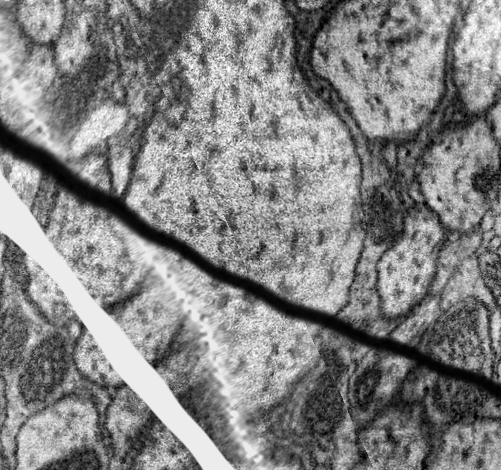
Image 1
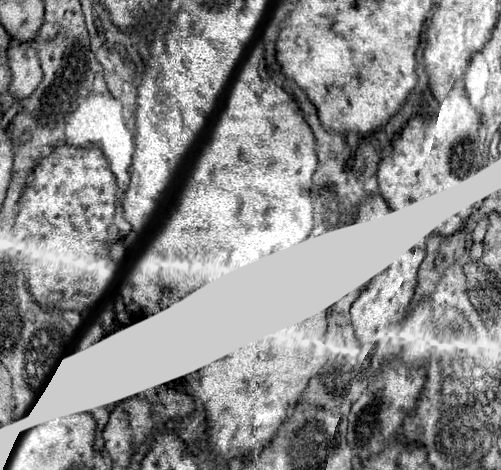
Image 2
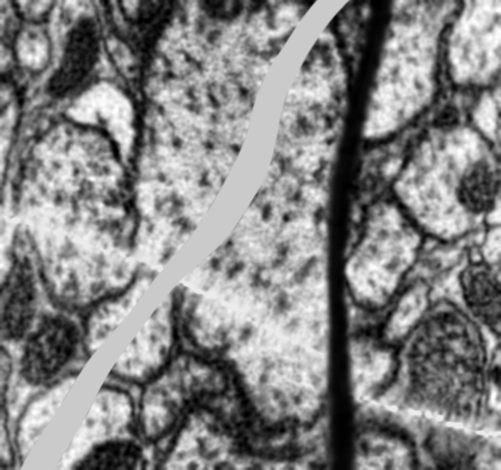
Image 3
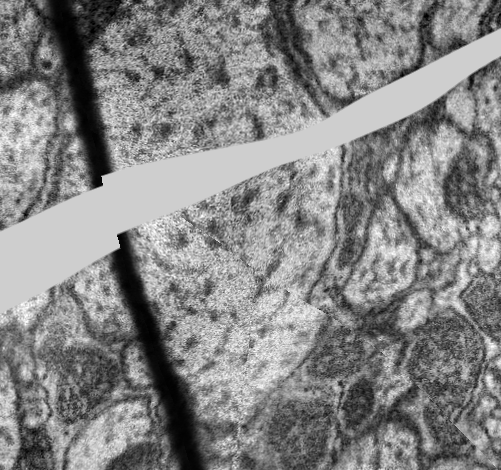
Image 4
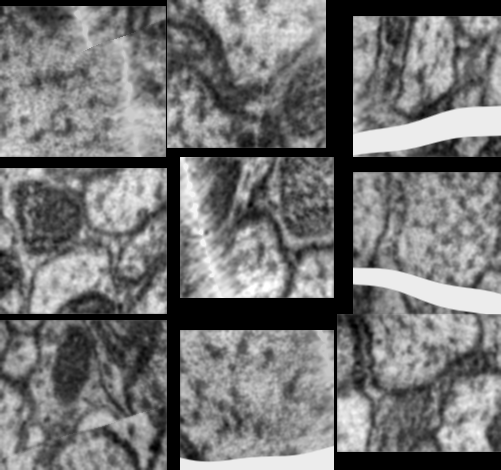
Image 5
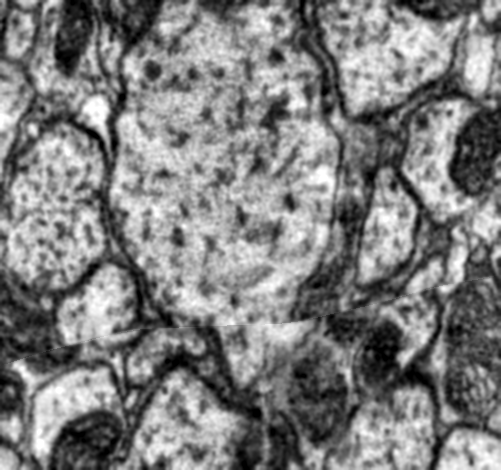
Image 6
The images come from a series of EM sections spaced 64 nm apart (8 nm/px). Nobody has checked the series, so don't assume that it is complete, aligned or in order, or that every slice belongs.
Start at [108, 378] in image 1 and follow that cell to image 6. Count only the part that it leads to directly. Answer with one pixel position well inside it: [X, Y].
[89, 319]

